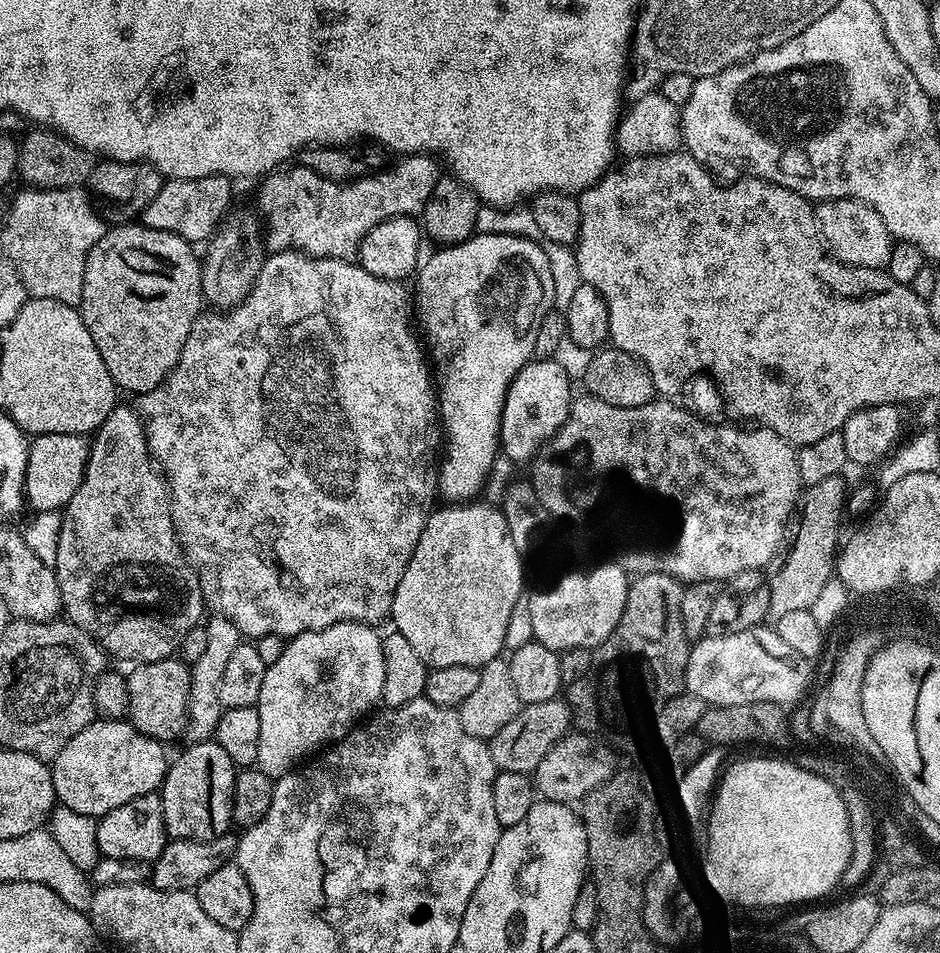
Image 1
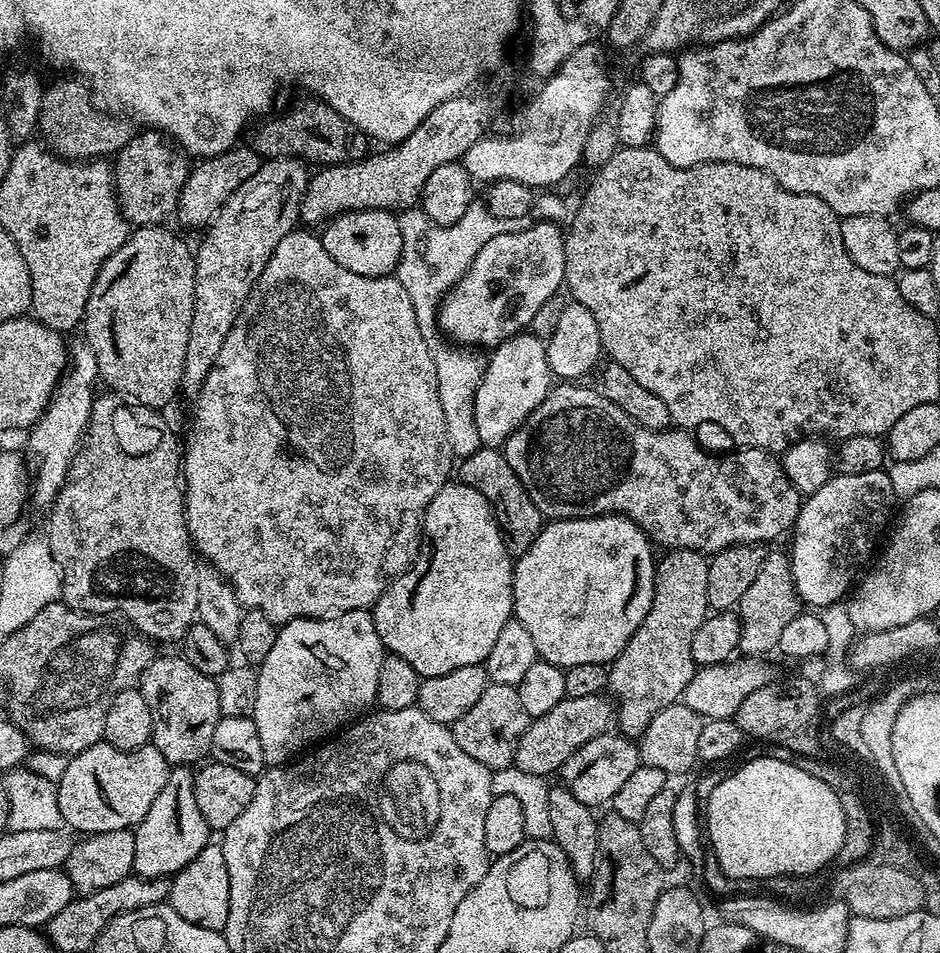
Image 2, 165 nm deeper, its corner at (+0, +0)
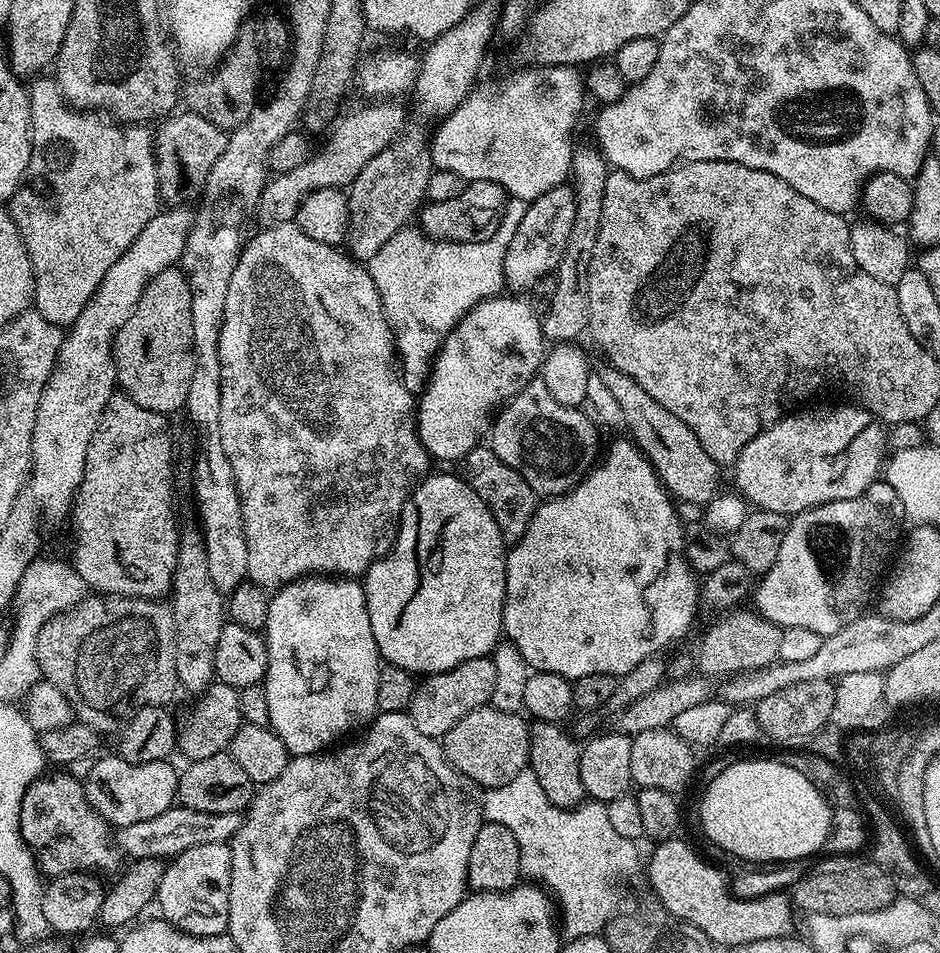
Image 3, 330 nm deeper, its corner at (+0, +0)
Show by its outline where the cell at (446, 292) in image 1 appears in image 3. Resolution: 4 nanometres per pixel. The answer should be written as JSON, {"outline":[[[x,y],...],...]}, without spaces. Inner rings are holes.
{"outline":[[[567,183],[559,184],[525,208],[528,209],[524,213],[519,213],[518,230],[514,230],[514,238],[510,238],[504,255],[504,283],[512,290],[532,288],[543,276],[555,273],[570,238],[570,226],[574,226],[576,193]]]}

